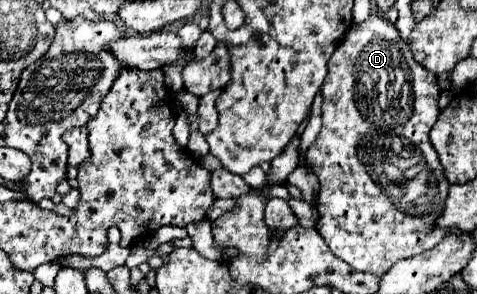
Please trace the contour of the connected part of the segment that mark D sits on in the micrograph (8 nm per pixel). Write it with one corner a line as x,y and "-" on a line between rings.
368,16
362,24
352,26
352,30
348,32
348,36
344,38
344,42
336,48
336,52
332,54
332,58
328,60
328,78
322,84
322,128
320,134
316,136
314,144
306,150
306,164
312,168
312,172
318,176
320,182
320,190
314,198
314,206
320,214
316,230
320,232
320,236
324,238
324,242
328,244
328,248
342,258
344,262
348,262
354,270
360,272
370,272
370,274
378,274
382,276
384,272
390,270
390,266
402,258
410,258
416,254
422,254
424,250
434,248
444,236
448,234
456,234
460,236
460,228
440,228
436,224
436,220
440,218
440,214
444,212
444,204
446,204
446,196
450,190
450,182
448,178
444,178
444,170
440,166
440,158
434,150
434,146
428,140
428,132
434,126
434,122
438,120
438,84
434,80
434,74
428,74
428,70
424,70
414,58
412,52
408,48
406,42
402,42
398,30
386,22
382,16

